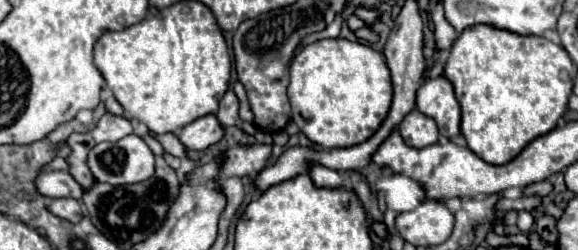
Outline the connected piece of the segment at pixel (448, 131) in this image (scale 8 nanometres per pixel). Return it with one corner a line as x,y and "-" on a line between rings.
446,76
424,80
416,94
416,108
436,120
442,138
450,140
460,134
460,104

